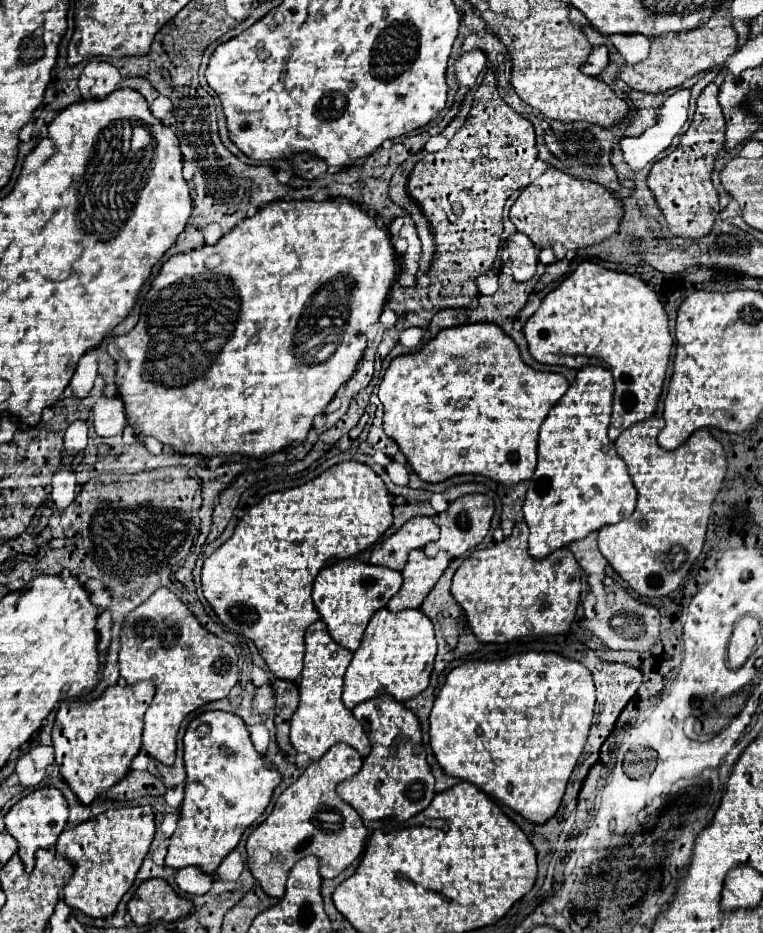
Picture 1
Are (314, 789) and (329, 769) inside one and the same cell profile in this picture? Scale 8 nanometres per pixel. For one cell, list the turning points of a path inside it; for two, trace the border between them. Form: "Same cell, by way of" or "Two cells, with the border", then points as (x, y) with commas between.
Same cell, by way of (322, 779)

